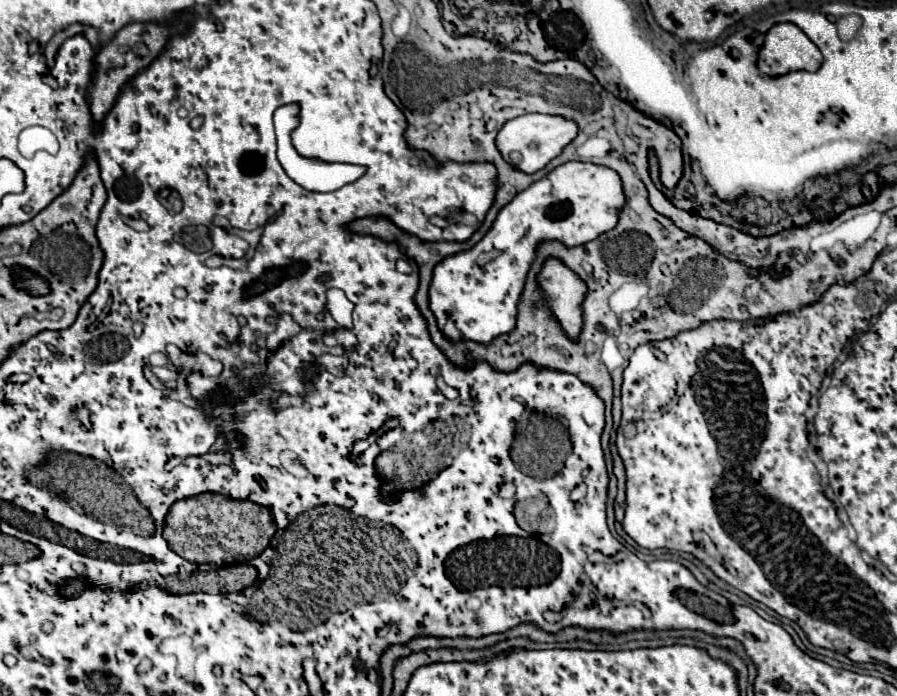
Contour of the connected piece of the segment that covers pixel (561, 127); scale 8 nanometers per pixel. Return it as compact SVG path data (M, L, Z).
M525 114L513 120L507 120L503 128L497 132L497 150L501 152L503 160L513 164L517 170L525 174L533 174L541 170L549 160L561 154L561 150L577 136L577 124L565 120L561 116L547 116L547 114Z

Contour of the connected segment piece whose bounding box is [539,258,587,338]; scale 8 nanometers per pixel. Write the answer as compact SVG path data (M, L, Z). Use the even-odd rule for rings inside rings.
M549 258L539 274L539 287L546 298L553 298L551 308L569 338L577 338L583 326L581 302L585 298L585 284L559 260Z

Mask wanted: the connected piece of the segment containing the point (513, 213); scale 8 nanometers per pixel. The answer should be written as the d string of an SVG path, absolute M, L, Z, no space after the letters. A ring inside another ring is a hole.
M577 160L557 166L501 208L489 232L471 250L445 256L445 260L433 268L429 308L437 322L441 322L439 326L443 326L445 316L455 322L463 340L479 344L491 344L497 336L511 332L515 328L517 304L521 300L531 262L535 260L537 244L545 240L557 240L565 246L591 242L599 234L615 228L623 204L625 196L621 190L621 178L611 168ZM491 250L499 252L497 258L479 266L477 258Z

